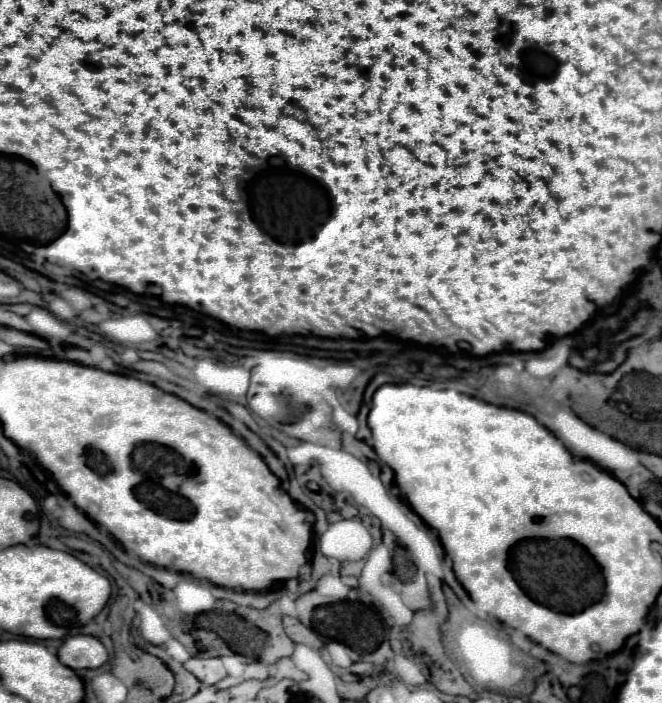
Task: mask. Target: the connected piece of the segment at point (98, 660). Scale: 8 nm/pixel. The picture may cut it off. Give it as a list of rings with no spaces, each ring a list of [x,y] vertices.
[[[70,636],[58,650],[58,660],[72,670],[100,668],[108,660],[108,652],[94,636]]]

